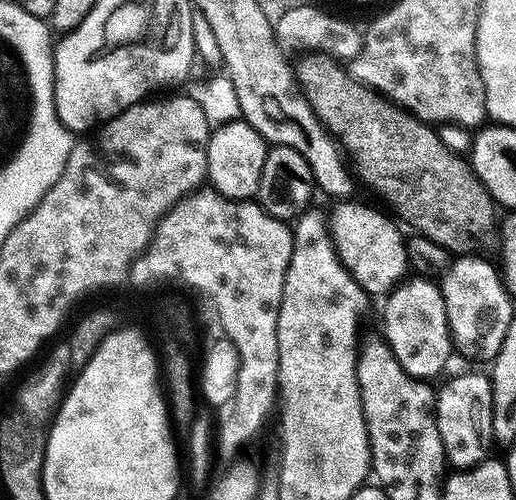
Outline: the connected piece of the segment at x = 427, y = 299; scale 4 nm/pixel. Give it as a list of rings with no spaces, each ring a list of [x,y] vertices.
[[[413,275],[394,285],[384,301],[385,310],[381,313],[381,325],[385,328],[383,336],[395,359],[399,359],[403,371],[422,379],[439,376],[444,371],[449,356],[454,356],[455,353],[440,284],[428,276]]]

